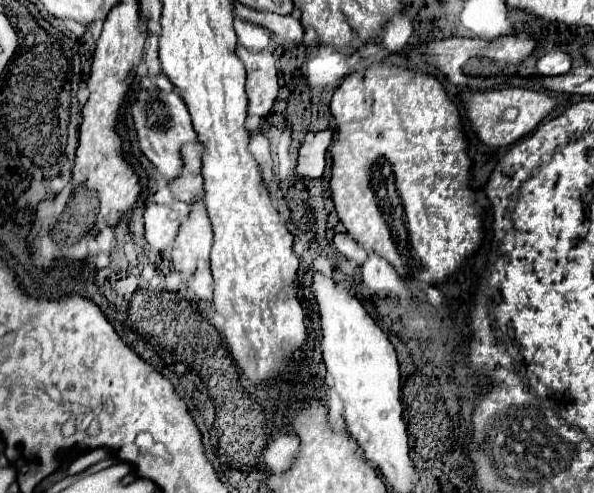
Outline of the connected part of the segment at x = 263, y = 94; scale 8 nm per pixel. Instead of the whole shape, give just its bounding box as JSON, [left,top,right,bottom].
[238,48,278,116]

